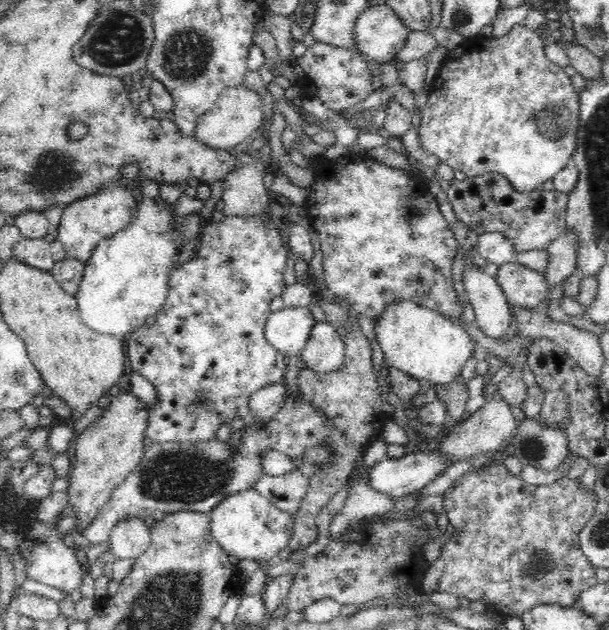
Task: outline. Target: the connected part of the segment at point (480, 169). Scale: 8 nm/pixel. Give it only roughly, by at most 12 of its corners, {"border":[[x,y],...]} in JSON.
{"border":[[552,32],[448,51],[421,146],[536,193],[577,152]]}

